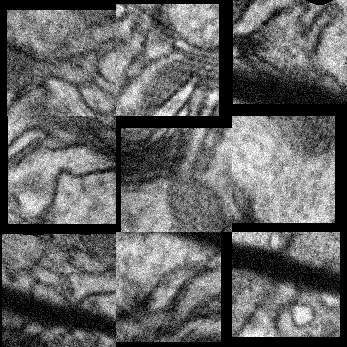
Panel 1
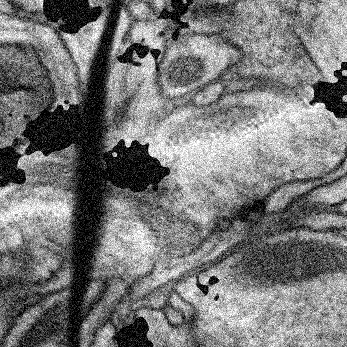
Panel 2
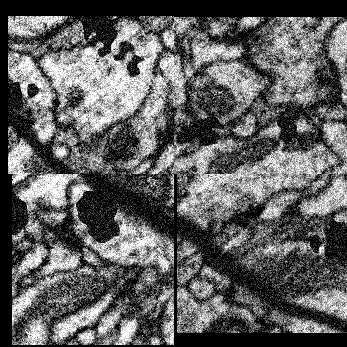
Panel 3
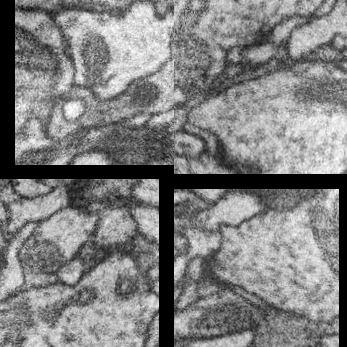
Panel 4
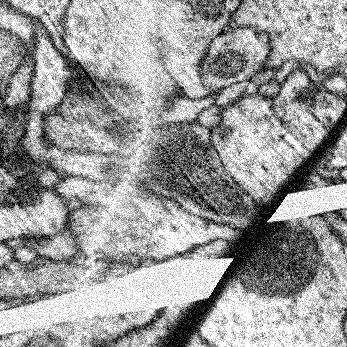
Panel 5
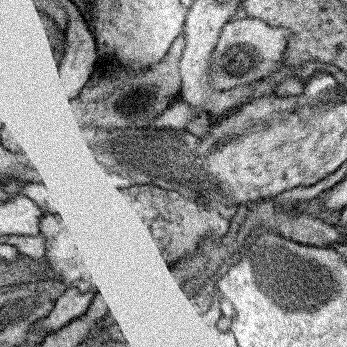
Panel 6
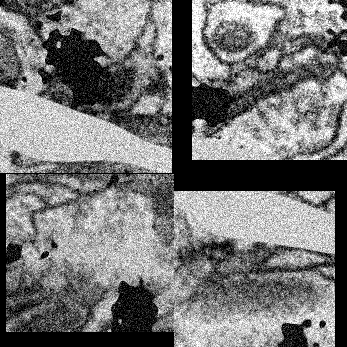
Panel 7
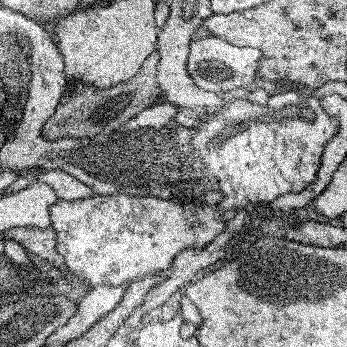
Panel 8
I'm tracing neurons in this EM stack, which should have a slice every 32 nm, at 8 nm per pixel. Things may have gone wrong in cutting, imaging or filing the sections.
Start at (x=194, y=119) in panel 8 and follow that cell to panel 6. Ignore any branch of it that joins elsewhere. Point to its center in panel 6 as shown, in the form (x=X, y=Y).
(x=199, y=126)

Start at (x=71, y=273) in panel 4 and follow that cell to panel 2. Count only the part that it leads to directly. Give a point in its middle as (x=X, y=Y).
(x=209, y=94)

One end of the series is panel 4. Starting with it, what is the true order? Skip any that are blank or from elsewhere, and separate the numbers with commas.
4, 1, 3, 2, 7, 8, 6, 5

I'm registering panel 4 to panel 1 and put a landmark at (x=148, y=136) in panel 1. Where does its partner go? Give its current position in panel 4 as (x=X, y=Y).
(x=132, y=115)

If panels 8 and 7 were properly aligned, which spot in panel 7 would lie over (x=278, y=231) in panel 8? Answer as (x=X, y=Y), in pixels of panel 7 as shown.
(x=240, y=265)

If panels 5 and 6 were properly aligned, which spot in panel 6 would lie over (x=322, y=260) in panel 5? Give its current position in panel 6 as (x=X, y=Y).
(x=338, y=286)

